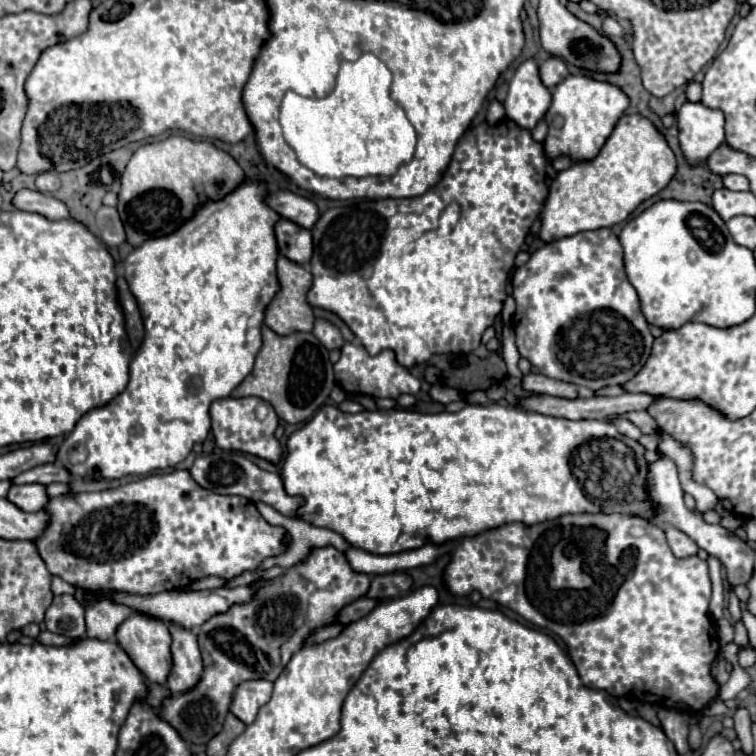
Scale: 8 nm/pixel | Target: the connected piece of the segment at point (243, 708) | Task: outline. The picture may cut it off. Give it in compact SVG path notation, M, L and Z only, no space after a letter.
M248 680L240 684L234 692L232 714L240 718L244 724L252 724L252 720L256 720L258 716L258 710L270 700L270 696L272 696L272 682Z

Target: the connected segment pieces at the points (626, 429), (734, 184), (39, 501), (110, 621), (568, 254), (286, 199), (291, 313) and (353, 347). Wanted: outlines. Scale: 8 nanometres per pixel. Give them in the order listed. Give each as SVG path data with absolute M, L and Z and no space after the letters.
M614 420L614 426L618 428L620 434L624 434L624 436L628 436L628 438L638 440L638 438L642 436L642 432L640 432L632 422L628 422L628 420Z
M728 174L722 176L722 182L728 190L748 190L748 178L740 176L740 174Z
M14 484L8 492L8 500L24 512L38 512L44 508L44 504L48 504L50 496L46 494L44 484Z
M110 598L96 602L86 608L86 636L98 640L112 640L118 624L130 616L126 604L116 604Z
M598 228L598 230L586 230L586 232L578 232L574 236L550 242L546 246L542 246L540 250L536 250L530 260L522 266L518 266L512 274L512 296L516 300L516 314L514 314L514 332L516 332L516 346L522 358L530 360L530 364L544 376L554 378L554 380L562 380L562 382L572 382L578 386L586 386L592 390L600 390L604 386L614 386L614 384L626 384L628 380L632 380L632 376L636 376L636 372L640 372L640 368L644 368L644 364L648 362L648 356L652 352L652 342L654 336L650 334L650 326L644 320L642 312L640 312L640 304L638 304L638 294L632 288L632 284L626 278L624 272L624 260L622 260L622 248L618 242L618 236L610 230L610 228Z
M284 190L270 192L268 204L282 218L292 220L294 224L300 224L302 228L308 228L308 230L320 218L318 206L312 200L308 200L304 196L298 196L298 194L292 194L292 192L284 192Z
M280 256L278 258L278 280L280 280L280 292L276 294L276 298L270 302L270 306L266 308L266 316L264 316L264 324L268 328L272 328L276 334L280 336L288 336L292 332L312 332L312 324L314 324L314 312L310 308L310 304L306 302L306 294L312 288L312 274L308 272L306 266L300 266L296 262L290 262L288 258Z
M346 342L340 350L340 360L334 364L336 382L342 390L350 394L366 394L376 398L398 398L400 394L418 394L420 380L414 378L406 368L396 364L394 352L382 350L376 356L370 356L362 344Z

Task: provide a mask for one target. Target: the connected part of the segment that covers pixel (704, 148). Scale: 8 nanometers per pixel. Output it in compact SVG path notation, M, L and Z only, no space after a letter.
M686 102L678 112L680 146L688 164L698 166L726 142L724 138L724 114L720 110L706 108L702 102Z

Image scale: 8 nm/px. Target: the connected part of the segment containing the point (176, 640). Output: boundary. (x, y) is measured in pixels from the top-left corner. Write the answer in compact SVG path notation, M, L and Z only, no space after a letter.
M168 622L172 634L172 672L168 674L170 692L190 690L202 672L202 656L196 642L196 634L180 624Z

